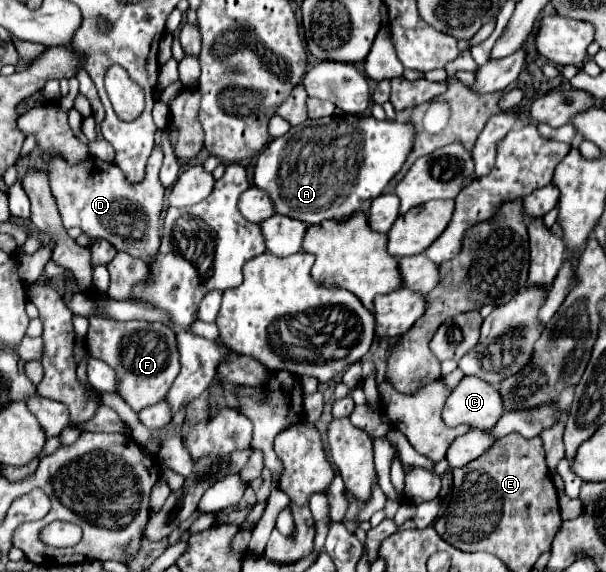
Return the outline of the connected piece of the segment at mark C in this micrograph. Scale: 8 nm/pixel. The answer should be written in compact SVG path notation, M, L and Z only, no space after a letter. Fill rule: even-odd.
M470 375L470 377L464 377L456 389L452 389L450 397L446 399L442 419L444 419L444 423L448 423L448 427L456 427L456 425L466 423L474 429L490 431L498 423L502 413L504 413L504 401L502 401L500 389L486 383L484 379L478 379L478 377Z

